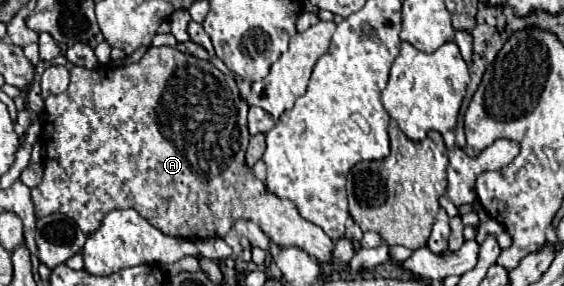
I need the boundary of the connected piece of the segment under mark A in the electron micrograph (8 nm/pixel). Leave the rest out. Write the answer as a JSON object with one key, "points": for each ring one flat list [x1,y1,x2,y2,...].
{"points":[[159,46,159,48,149,48,145,52,145,56,139,62,133,62,129,66,107,66,107,68,81,68,81,66,73,66,71,68,71,82,69,88,63,94,57,96,49,96,45,100,45,120,43,120,43,132,47,132,47,136,51,138,53,146,55,146,55,154,53,158,45,160,45,176,41,180,39,186,35,186,31,190,33,202,35,202,35,216,43,218,55,212,61,212,69,218,73,218,77,222,77,226,85,232,91,234,99,228,103,216,115,208,133,208,137,210,149,224,153,224,155,228,159,228,161,232,169,234,169,236,177,236,177,238,189,238,189,240,207,240,207,238,223,238,231,226,235,224,235,220,243,218,243,220,251,220,255,222,265,236,279,248,301,248,305,254,309,254,311,258,315,258,321,264,327,264,333,260,333,240,315,224,307,222,305,218,299,216,297,208,293,206,293,202,289,200,281,200,275,194,271,194,267,190,267,186,257,180,251,172,251,168,245,164,245,150,247,150,247,142,249,142,249,130,247,130,247,102,241,98,237,84,233,80,233,76,225,76,223,72,219,72,209,60,199,60,193,58,189,54,183,54,171,46]]}

